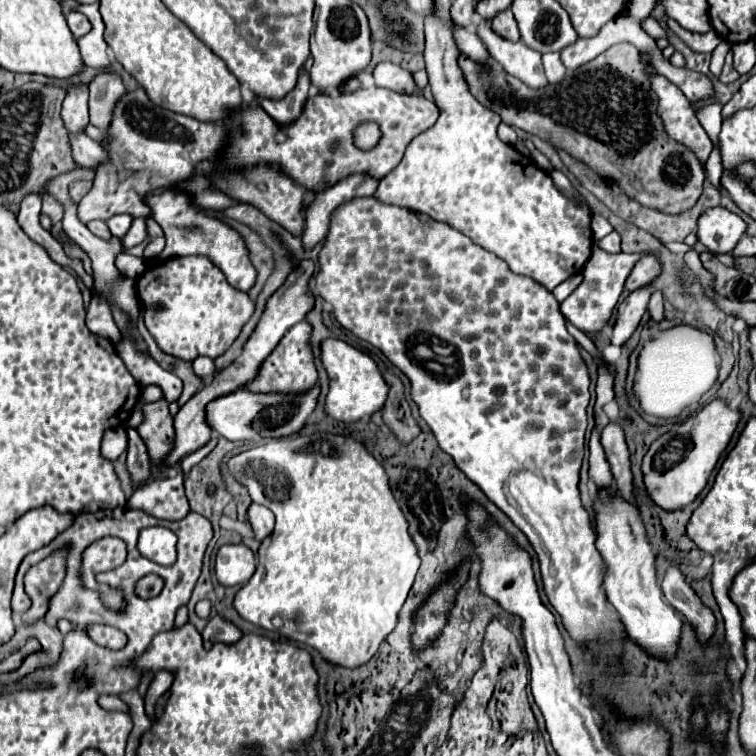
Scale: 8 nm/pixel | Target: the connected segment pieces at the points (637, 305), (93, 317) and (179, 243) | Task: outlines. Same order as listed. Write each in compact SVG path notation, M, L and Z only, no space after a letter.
M643 286L643 288L639 288L639 290L631 292L631 294L625 298L625 302L619 306L619 318L617 318L617 324L615 324L615 328L613 328L611 344L621 346L621 344L633 334L633 330L637 328L643 312L647 310L649 296L651 296L649 286Z
M93 296L91 304L89 304L89 310L87 310L87 328L93 334L109 338L113 344L117 344L121 340L121 334L119 334L119 328L115 324L115 320L113 320L111 308L95 296Z
M171 190L159 196L147 196L145 198L149 208L155 214L155 222L163 228L165 234L165 250L161 254L161 258L173 258L173 256L193 256L193 254L201 254L207 256L215 266L221 268L221 272L225 274L227 282L233 284L240 291L248 292L254 285L256 280L256 270L253 264L249 262L249 252L245 248L243 238L239 238L239 234L231 228L227 228L225 224L221 224L215 218L207 218L203 212L197 212L189 206L191 198L181 192L181 190Z

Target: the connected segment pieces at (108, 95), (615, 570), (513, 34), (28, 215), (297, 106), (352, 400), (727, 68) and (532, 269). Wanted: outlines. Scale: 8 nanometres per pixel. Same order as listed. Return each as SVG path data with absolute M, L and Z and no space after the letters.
M109 70L101 72L89 84L89 116L91 124L97 128L109 128L113 118L113 108L117 100L125 94L121 78Z
M597 488L593 496L595 510L595 530L597 530L597 550L605 560L603 588L607 600L615 606L621 616L627 634L645 648L651 656L661 660L671 660L677 650L681 634L681 618L675 610L663 600L663 592L655 578L655 552L647 540L639 510L635 504L625 500L619 490Z
M511 10L501 12L501 16L495 16L495 18L491 20L491 28L493 28L501 38L511 40L511 42L519 42L519 28L517 28L517 22L515 22Z
M27 196L23 200L23 204L21 204L19 214L17 214L17 220L19 220L19 226L23 228L23 232L33 242L41 244L57 264L71 268L91 288L93 286L93 278L85 272L82 262L79 259L72 260L65 256L61 244L47 230L41 228L39 216L41 216L41 198L39 196Z
M303 70L297 88L293 92L289 92L289 96L285 96L283 100L277 100L277 102L275 100L261 100L261 108L279 126L287 126L301 116L305 100L307 100L307 90L309 90L309 74Z
M327 338L321 342L321 362L329 376L329 392L325 396L325 412L333 420L355 422L361 416L371 416L377 412L387 398L387 384L377 370L377 364L361 350L345 344L337 338Z
M733 52L727 54L725 66L723 66L723 74L721 74L721 82L735 82L739 78L739 72L733 68Z
M425 16L425 40L427 40L427 42L425 42L425 64L427 64L427 74L429 74L429 86L431 86L435 104L437 104L437 108L439 108L439 118L437 118L437 122L435 122L431 128L427 128L425 132L421 132L419 136L415 136L415 138L409 142L403 160L397 164L397 168L393 168L393 172L389 172L389 174L379 182L379 188L377 188L375 196L377 196L379 200L387 200L389 204L401 204L401 206L405 206L405 208L413 208L413 210L417 210L417 212L425 212L425 214L429 214L429 216L435 218L435 220L441 220L441 222L451 224L453 228L457 228L459 232L463 232L465 236L469 236L475 244L479 244L479 246L483 246L485 250L497 254L499 258L503 258L503 260L509 264L511 272L531 276L533 280L537 280L539 284L543 284L547 290L553 290L559 282L567 280L567 278L573 276L573 274L579 274L581 268L583 268L583 264L585 264L587 258L591 256L591 248L593 248L591 210L589 210L583 202L577 202L577 200L565 196L565 194L555 186L553 178L551 178L547 172L543 172L533 160L529 160L529 158L523 156L521 152L515 152L513 146L509 146L509 144L505 144L503 140L499 140L497 128L499 128L499 124L501 124L501 116L499 116L497 112L493 112L491 108L483 106L483 104L469 92L469 84L467 84L467 80L465 80L465 76L463 76L463 70L461 70L459 64L457 64L459 52L457 52L457 46L453 44L453 36L449 36L449 28L445 28L445 24L441 24L441 22L437 20L437 16Z

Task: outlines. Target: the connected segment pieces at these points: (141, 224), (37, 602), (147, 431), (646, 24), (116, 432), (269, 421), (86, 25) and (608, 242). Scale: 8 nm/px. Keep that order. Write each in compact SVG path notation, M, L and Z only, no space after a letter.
M137 218L137 220L133 220L129 232L121 238L121 244L123 244L123 248L131 248L131 246L137 246L139 242L143 242L143 238L145 238L145 220Z
M57 550L27 570L25 592L33 600L33 606L23 614L23 622L37 620L49 610L49 602L53 594L61 588L65 580L67 556L69 556L67 550Z
M139 398L135 410L143 414L143 422L137 432L145 440L151 460L157 466L173 448L173 416L169 412L169 402L165 398L157 402L143 402L143 398Z
M652 17L644 19L642 22L642 27L654 39L668 38L666 31Z
M117 426L117 428L109 428L103 434L103 456L109 460L117 460L117 456L127 448L127 430L125 426Z
M319 386L305 392L305 396L261 396L245 392L245 388L237 388L235 392L219 396L207 404L207 424L213 432L225 436L227 440L239 442L261 442L265 438L291 436L303 428L307 416L315 408L317 396Z
M71 10L67 14L67 24L69 24L69 28L71 28L71 32L73 32L75 38L81 38L83 34L87 34L91 30L91 23L87 19L87 16L81 14L81 12L75 12L75 10Z
M611 232L609 236L597 240L595 244L597 244L601 250L605 250L607 254L619 254L619 252L621 252L621 248L619 248L619 234L617 234L617 232Z

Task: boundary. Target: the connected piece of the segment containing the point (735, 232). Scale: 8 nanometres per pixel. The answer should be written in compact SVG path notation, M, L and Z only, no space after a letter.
M711 208L697 222L697 238L711 254L731 252L743 232L745 222L725 208Z

